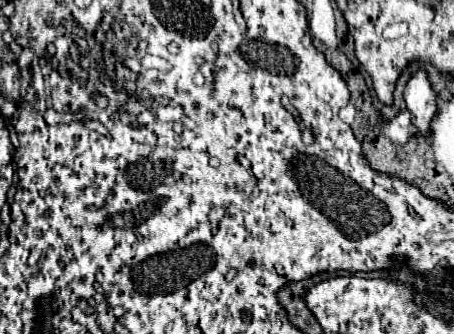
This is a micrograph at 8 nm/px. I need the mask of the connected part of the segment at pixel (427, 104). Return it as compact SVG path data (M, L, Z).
M418 69L412 73L404 87L404 101L412 115L412 125L418 131L428 131L430 119L436 113L436 93L428 79L428 73Z

